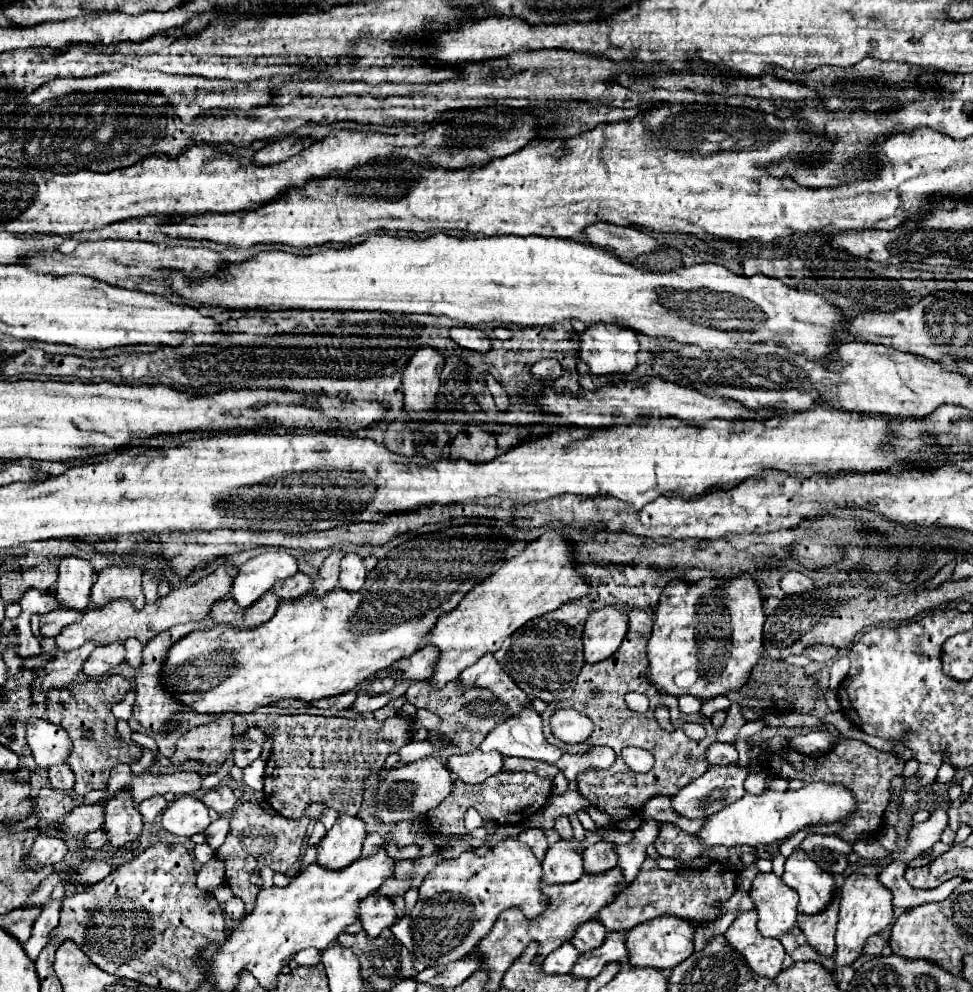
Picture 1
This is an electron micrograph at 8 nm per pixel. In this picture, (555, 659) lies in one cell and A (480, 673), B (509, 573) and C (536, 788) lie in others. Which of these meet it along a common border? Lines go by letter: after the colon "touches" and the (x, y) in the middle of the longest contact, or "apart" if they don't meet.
A: touches (515, 682)
B: touches (531, 620)
C: apart

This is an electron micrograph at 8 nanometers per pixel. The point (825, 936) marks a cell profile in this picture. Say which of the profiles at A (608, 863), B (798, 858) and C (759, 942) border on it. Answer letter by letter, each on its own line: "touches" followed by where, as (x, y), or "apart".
A: apart
B: touches (821, 912)
C: apart

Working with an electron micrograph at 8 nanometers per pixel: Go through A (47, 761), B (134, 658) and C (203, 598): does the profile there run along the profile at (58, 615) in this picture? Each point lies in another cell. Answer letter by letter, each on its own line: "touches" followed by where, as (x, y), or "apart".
A: apart
B: apart
C: touches (70, 623)

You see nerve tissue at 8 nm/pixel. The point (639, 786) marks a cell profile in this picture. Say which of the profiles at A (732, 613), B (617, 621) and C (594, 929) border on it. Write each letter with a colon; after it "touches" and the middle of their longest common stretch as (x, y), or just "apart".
A: touches (647, 663)
B: touches (621, 642)
C: apart

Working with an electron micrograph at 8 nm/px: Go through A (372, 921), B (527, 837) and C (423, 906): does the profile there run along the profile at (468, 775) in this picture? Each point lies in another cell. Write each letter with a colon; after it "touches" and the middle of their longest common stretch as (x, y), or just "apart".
A: apart
B: apart
C: apart

